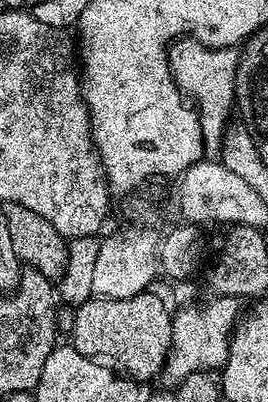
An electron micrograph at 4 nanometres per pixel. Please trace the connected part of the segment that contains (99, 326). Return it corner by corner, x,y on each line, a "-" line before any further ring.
145,291
124,299
93,296
73,310
69,344
85,357
109,359
135,382
143,383
153,377
155,380
161,374
170,350
174,318
171,310
166,310
165,303
152,292

